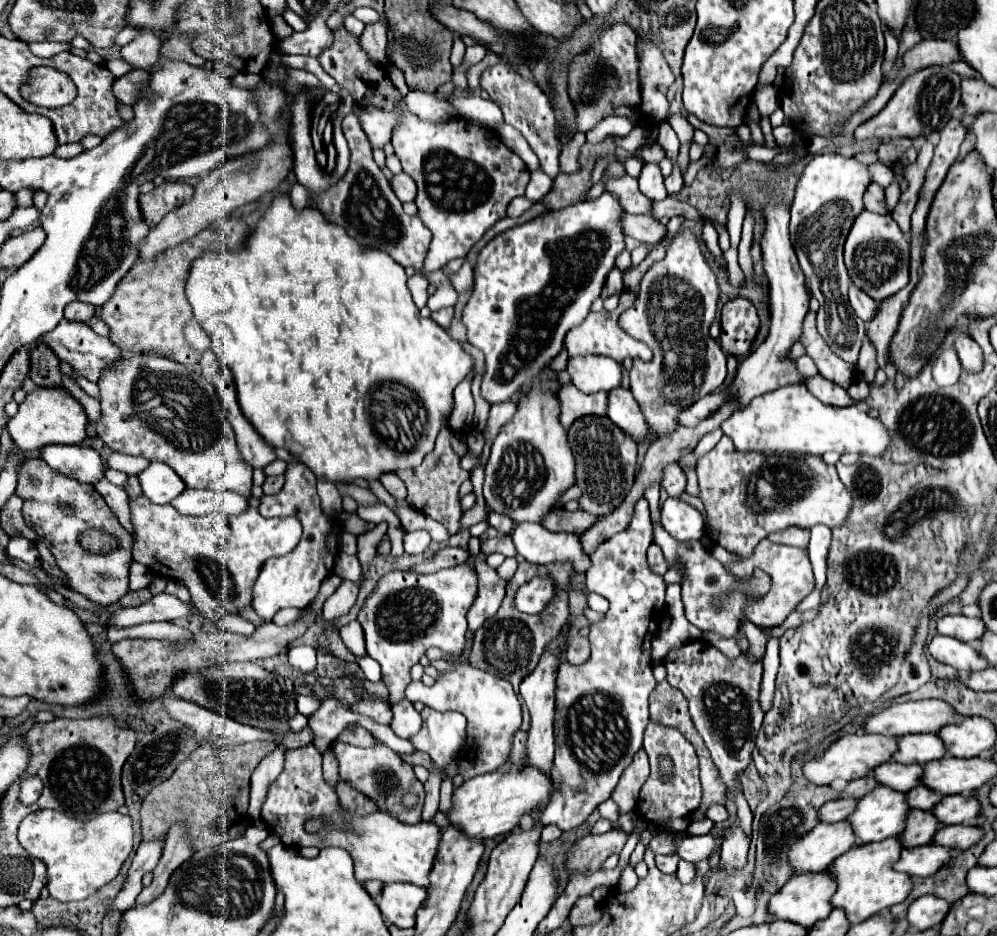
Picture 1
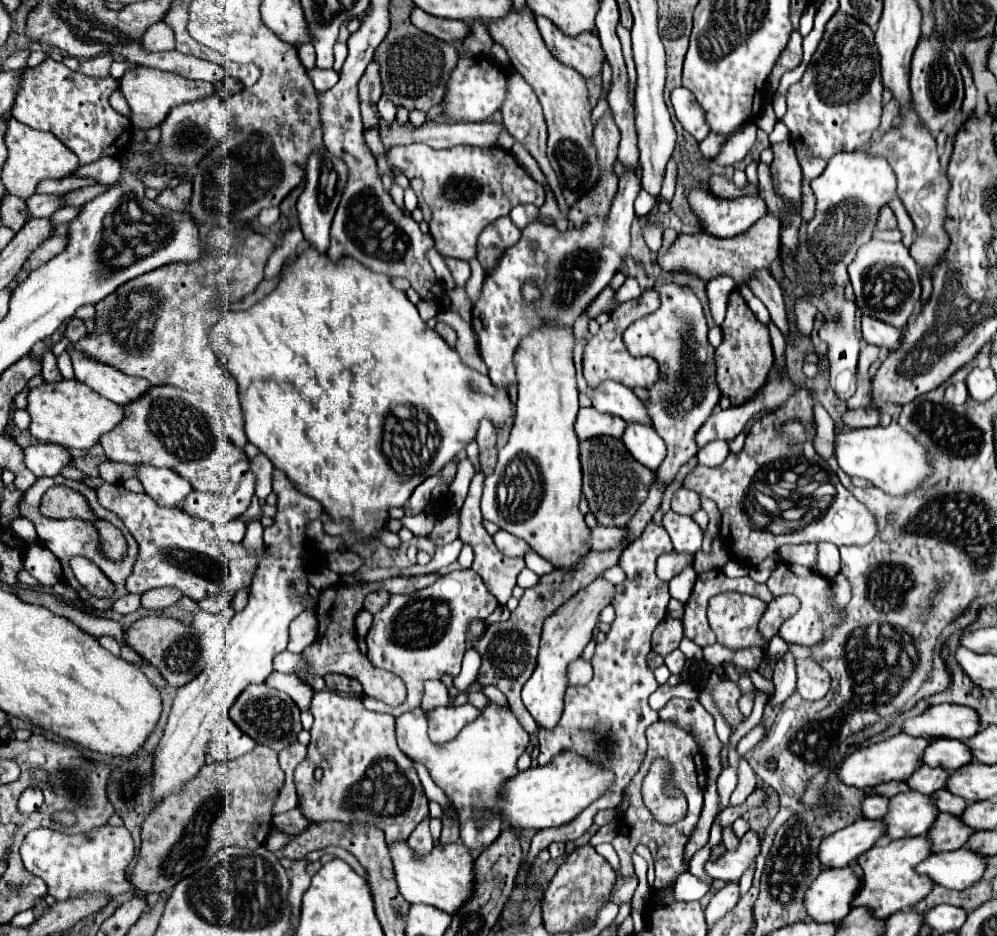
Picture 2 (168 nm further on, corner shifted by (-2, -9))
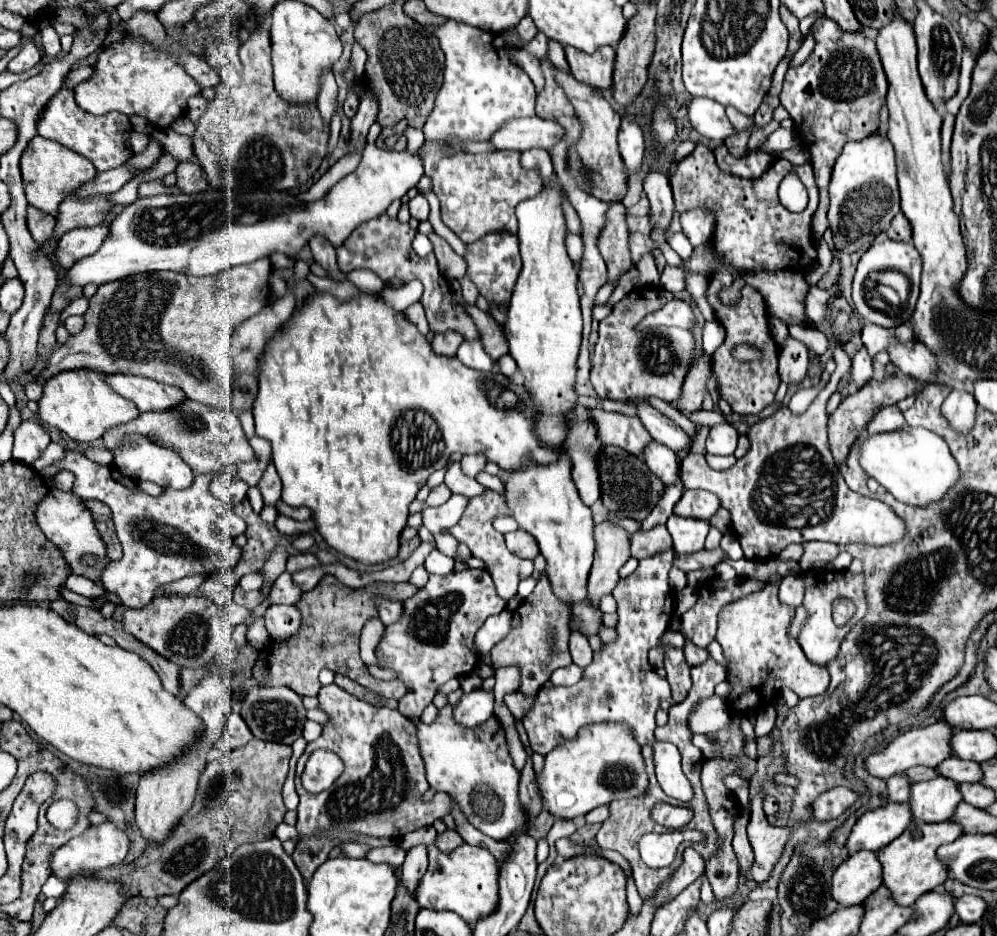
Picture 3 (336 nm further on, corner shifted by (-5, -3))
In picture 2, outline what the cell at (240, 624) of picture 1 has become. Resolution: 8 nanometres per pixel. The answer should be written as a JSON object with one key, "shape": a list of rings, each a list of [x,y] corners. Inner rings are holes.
{"shape":[[[228,606],[224,608],[222,612],[218,614],[208,614],[208,612],[202,612],[202,610],[196,610],[194,612],[194,626],[200,630],[200,632],[206,632],[208,636],[222,636],[224,634],[224,628],[228,626],[230,618],[234,616],[234,608]]]}

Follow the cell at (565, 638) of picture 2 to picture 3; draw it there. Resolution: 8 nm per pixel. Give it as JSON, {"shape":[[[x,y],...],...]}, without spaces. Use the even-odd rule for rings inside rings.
{"shape":[[[607,522],[595,526],[595,544],[595,562],[587,582],[587,602],[599,610],[601,598],[611,594],[619,584],[619,570],[631,554],[625,530]]]}

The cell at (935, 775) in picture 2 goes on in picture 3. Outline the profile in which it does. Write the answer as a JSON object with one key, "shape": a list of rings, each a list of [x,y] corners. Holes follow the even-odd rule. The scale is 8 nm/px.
{"shape":[[[947,758],[939,766],[935,766],[935,772],[943,778],[955,780],[955,782],[979,782],[981,778],[981,766],[971,760],[961,760],[961,758]]]}

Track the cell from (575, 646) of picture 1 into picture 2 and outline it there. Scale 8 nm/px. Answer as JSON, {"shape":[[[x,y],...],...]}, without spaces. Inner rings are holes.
{"shape":[[[582,658],[574,660],[568,666],[568,686],[582,686],[582,684],[586,684],[592,678],[592,671],[592,666],[586,660],[582,660]]]}

